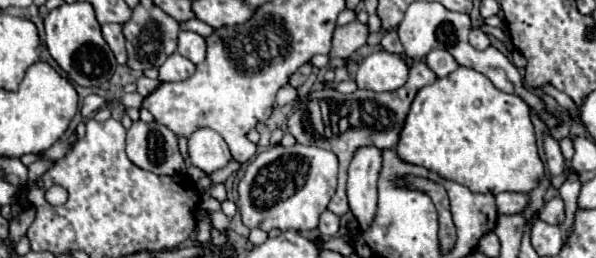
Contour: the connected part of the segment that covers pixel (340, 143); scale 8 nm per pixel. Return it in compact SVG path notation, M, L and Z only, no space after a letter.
M414 62L410 68L408 82L394 90L394 92L372 92L372 90L356 90L352 94L340 94L334 88L324 88L310 92L306 100L302 100L294 112L288 116L288 132L300 142L300 144L314 144L318 148L332 150L338 156L340 172L338 172L338 190L332 196L328 210L344 216L348 214L348 198L346 198L346 172L348 164L354 158L354 152L360 146L374 144L378 150L394 148L400 140L400 132L404 128L404 120L408 116L410 104L416 96L416 92L436 80L436 74L422 62Z

